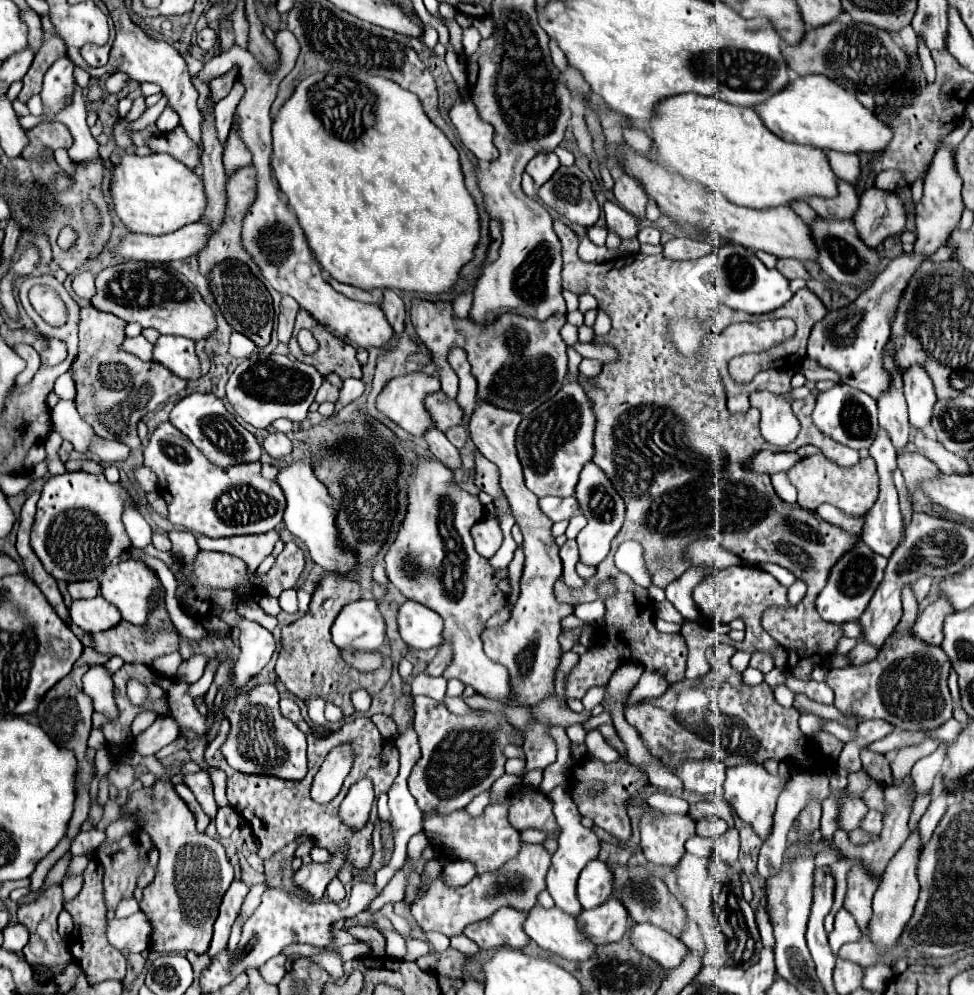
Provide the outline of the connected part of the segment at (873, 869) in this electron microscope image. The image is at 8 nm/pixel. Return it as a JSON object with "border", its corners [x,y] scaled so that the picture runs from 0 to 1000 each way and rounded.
{"border":[[[931,782],[929,788],[931,788],[931,790],[925,790],[925,792],[923,792],[923,790],[909,792],[909,798],[911,798],[911,820],[907,822],[907,840],[905,840],[902,844],[894,844],[894,846],[890,846],[890,848],[886,848],[886,850],[876,850],[876,848],[870,844],[870,836],[866,836],[866,834],[859,834],[859,836],[857,836],[855,846],[857,846],[857,850],[863,854],[866,864],[851,870],[851,872],[853,872],[853,878],[855,878],[857,884],[859,884],[859,890],[857,890],[857,907],[855,907],[855,913],[853,913],[853,917],[849,919],[849,923],[847,923],[847,935],[849,935],[849,937],[855,935],[855,923],[857,923],[857,919],[859,919],[859,917],[863,915],[863,911],[866,911],[866,903],[868,903],[868,896],[870,896],[870,878],[874,876],[874,872],[880,870],[880,868],[884,868],[884,870],[888,870],[888,872],[892,874],[892,878],[894,878],[900,886],[905,886],[907,876],[909,876],[909,872],[911,872],[909,868],[915,864],[915,860],[919,860],[919,856],[921,856],[921,854],[927,850],[927,846],[931,844],[931,840],[933,840],[931,826],[933,826],[933,818],[935,818],[933,804],[935,804],[935,798],[939,798],[939,790],[935,790],[935,782]]]}

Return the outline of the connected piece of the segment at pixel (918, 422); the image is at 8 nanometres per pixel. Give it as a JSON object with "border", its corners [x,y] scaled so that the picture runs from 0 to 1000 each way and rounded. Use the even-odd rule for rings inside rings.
{"border":[[[944,368],[933,370],[927,376],[927,396],[933,410],[933,426],[939,430],[950,430],[956,426],[958,408],[962,404],[959,388],[952,374]]]}

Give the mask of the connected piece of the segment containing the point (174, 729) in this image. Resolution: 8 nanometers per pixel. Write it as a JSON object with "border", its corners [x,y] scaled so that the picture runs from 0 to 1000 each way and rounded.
{"border":[[[163,720],[147,738],[139,742],[139,756],[145,760],[157,760],[167,750],[176,748],[184,740],[184,730],[174,720]]]}

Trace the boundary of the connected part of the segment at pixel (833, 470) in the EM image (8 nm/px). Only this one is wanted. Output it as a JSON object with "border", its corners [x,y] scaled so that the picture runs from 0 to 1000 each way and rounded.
{"border":[[[837,456],[822,460],[816,468],[812,468],[808,472],[808,480],[820,494],[820,509],[837,513],[841,507],[849,505],[876,521],[888,519],[898,507],[902,496],[902,480],[900,480],[898,464],[894,460],[886,460],[878,468],[863,470],[857,464],[849,462],[845,456]]]}

